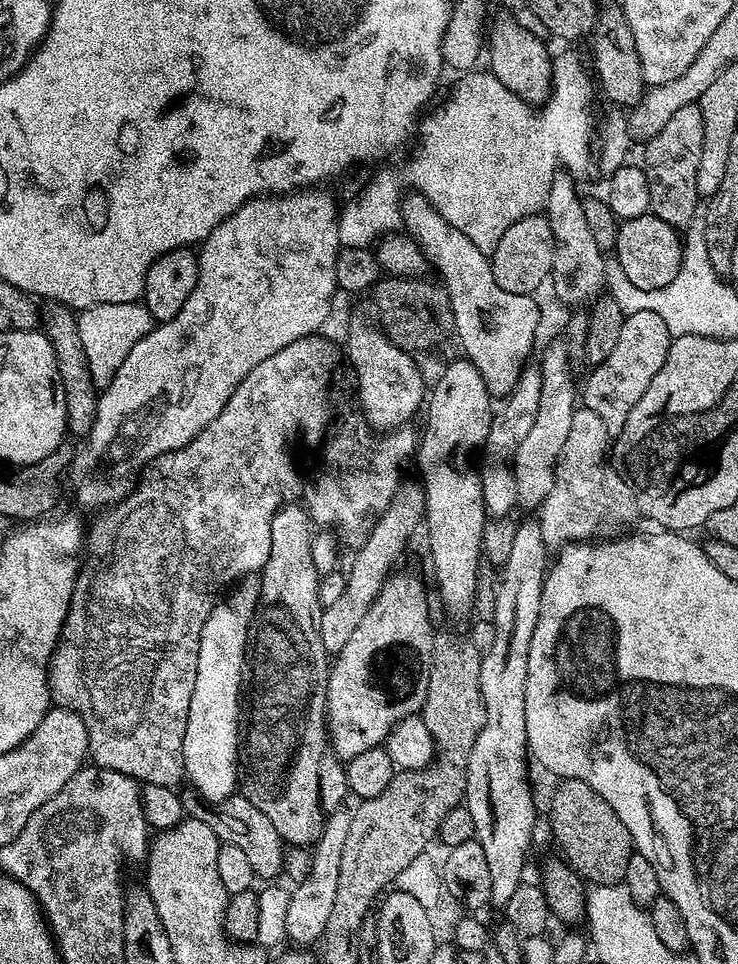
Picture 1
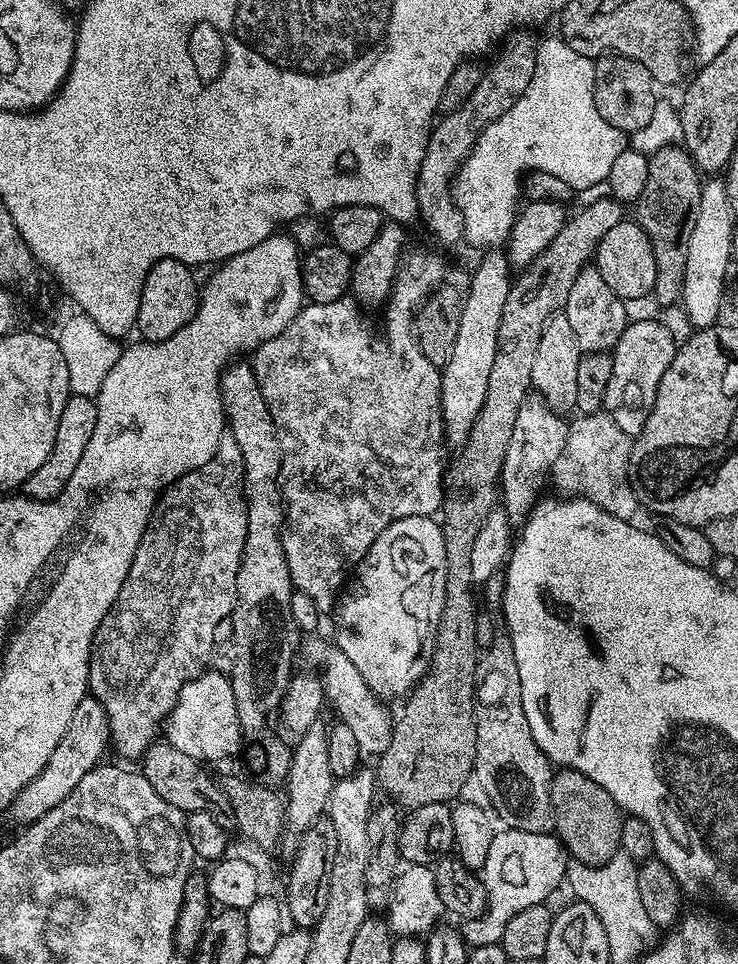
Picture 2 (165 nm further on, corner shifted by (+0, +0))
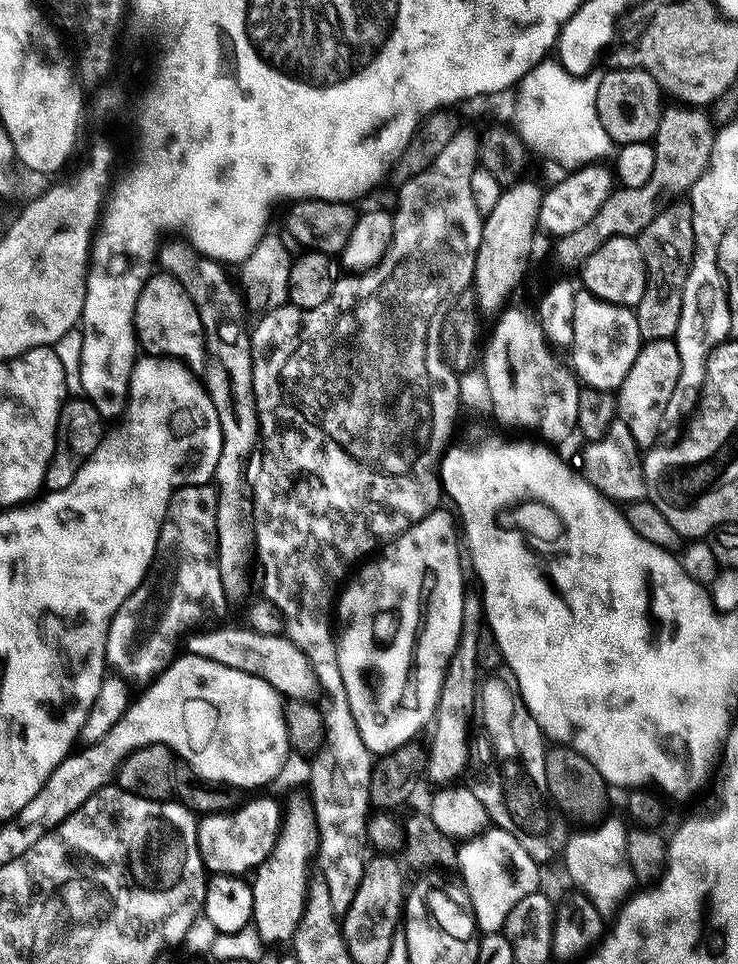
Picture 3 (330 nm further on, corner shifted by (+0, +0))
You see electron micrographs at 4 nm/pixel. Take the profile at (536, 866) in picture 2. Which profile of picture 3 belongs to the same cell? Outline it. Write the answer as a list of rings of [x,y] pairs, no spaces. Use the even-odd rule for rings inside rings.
[[[489,827],[458,848],[459,879],[468,891],[472,913],[481,933],[499,932],[505,927],[507,915],[526,895],[541,887],[541,865],[523,848],[522,842],[503,827]]]

